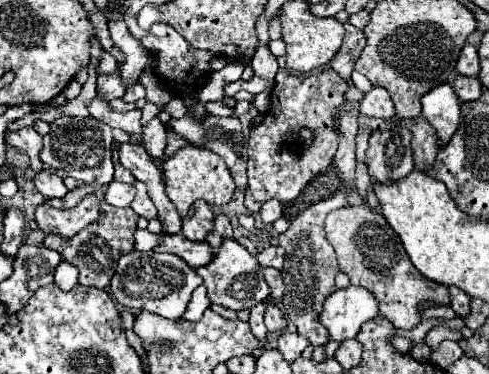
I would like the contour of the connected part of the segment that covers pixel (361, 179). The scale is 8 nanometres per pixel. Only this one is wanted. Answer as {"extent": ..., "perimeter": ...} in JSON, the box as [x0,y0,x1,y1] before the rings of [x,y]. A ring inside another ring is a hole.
{"extent":[356,161,371,200],"perimeter":[[[357,161],[356,168],[356,186],[358,187],[358,192],[360,197],[364,200],[367,194],[367,188],[371,182],[370,176],[368,174],[367,166],[359,161]]]}

